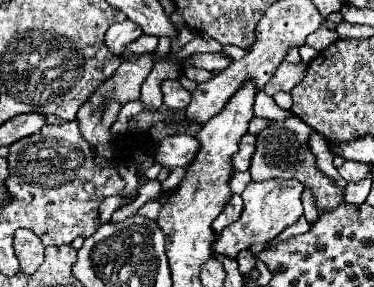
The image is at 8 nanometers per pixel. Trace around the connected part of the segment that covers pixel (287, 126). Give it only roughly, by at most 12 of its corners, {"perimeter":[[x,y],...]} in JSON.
{"perimeter":[[296,116],[258,134],[250,174],[298,178],[318,210],[344,190],[316,168],[308,124]]}

